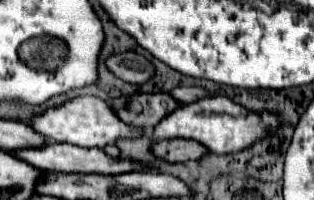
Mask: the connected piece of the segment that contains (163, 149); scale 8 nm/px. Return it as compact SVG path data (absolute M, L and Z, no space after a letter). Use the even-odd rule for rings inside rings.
M165 139L153 145L153 153L169 163L185 163L201 159L209 153L209 149L191 139Z

